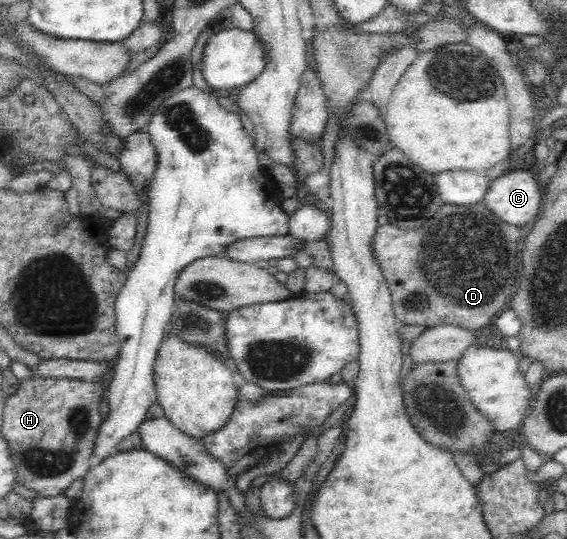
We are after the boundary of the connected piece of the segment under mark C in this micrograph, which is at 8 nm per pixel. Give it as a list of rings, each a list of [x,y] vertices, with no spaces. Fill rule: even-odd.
[[[516,170],[494,178],[482,204],[510,225],[524,225],[536,218],[542,202],[542,181],[528,171]]]

